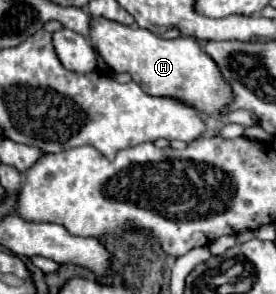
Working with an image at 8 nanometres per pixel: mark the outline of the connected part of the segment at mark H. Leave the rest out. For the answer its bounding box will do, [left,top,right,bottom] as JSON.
[89,17,231,115]

